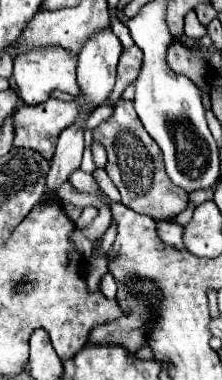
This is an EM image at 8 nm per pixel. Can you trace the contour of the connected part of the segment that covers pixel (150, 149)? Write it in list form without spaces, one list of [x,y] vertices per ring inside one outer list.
[[[119,99],[113,115],[107,121],[103,121],[99,127],[95,127],[91,133],[93,133],[93,141],[101,143],[107,151],[105,171],[119,189],[123,197],[121,201],[123,205],[127,205],[137,213],[145,213],[155,221],[175,217],[187,209],[187,193],[171,185],[171,179],[163,169],[163,155],[159,151],[159,145],[155,145],[155,141],[143,129],[133,109],[133,101]]]

